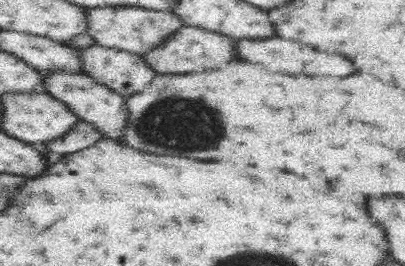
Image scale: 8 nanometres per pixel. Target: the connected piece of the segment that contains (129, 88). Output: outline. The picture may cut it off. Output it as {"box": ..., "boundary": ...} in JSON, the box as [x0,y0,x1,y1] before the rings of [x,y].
{"box":[80,44,159,96],"boundary":[[[98,44],[80,49],[84,72],[125,96],[146,90],[159,72],[142,55]]]}

